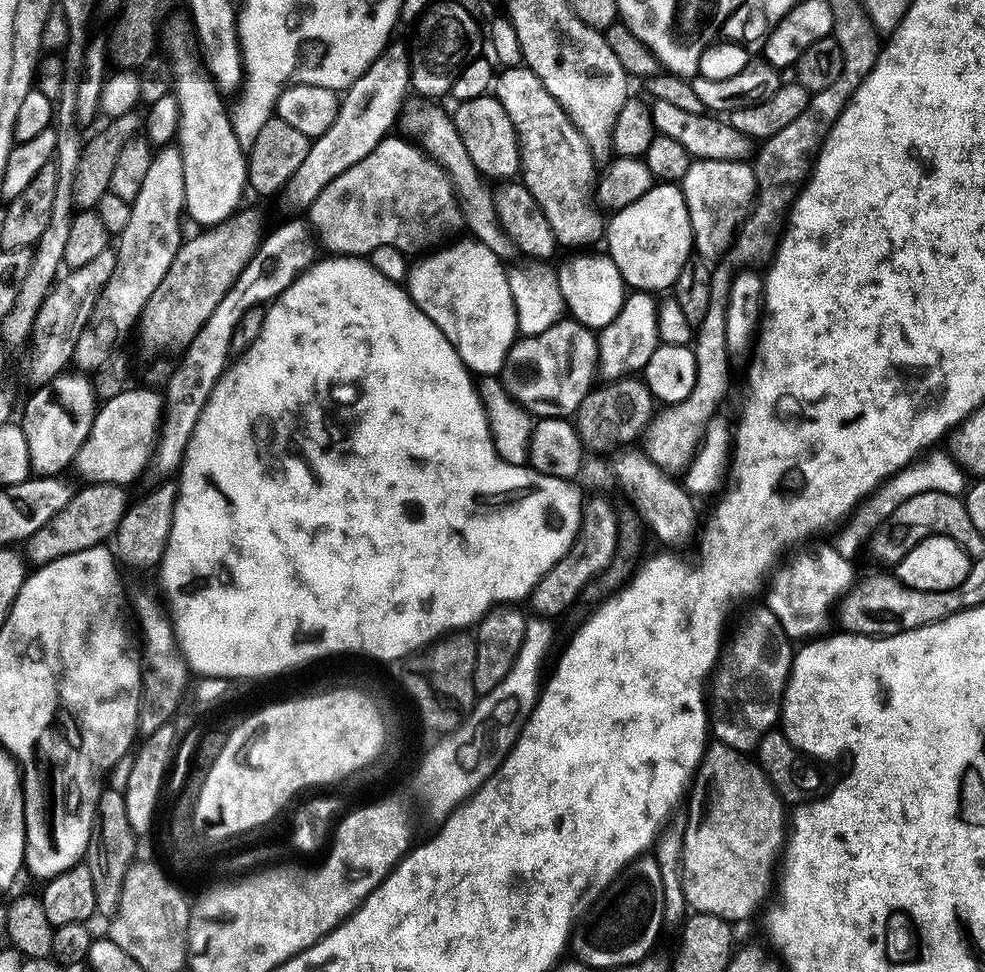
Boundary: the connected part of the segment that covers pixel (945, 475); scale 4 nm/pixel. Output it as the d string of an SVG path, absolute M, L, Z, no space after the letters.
M938 454L929 462L913 463L902 471L891 477L880 489L869 497L867 502L861 503L856 511L849 517L846 527L838 536L834 550L847 560L856 558L856 554L863 546L864 542L873 537L873 534L884 524L896 511L897 507L904 501L908 501L915 494L926 492L940 492L960 496L965 493L968 481L966 482L965 469L956 463L949 454Z

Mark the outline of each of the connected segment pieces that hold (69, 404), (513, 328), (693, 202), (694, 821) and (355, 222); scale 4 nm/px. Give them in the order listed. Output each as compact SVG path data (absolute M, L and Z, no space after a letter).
M65 370L51 377L49 384L44 384L24 404L24 422L22 429L26 438L26 445L29 451L29 466L31 471L38 476L59 476L65 470L73 467L78 450L82 442L86 442L86 434L90 434L90 426L96 417L98 397L91 379L83 376L85 373Z
M471 238L457 239L417 260L420 261L411 265L406 279L406 291L412 301L419 306L422 314L426 314L426 318L430 318L430 322L434 322L434 326L438 326L438 330L442 330L442 334L446 334L469 372L480 376L503 373L508 352L518 339L516 307L510 294L505 261L499 260L494 250Z
M693 159L682 181L690 214L694 252L699 259L716 262L733 247L738 229L756 198L756 173L744 160Z
M712 742L709 743L708 747L704 750L704 757L700 760L700 767L697 768L695 776L692 777L692 782L690 785L690 791L687 793L686 796L686 808L688 804L688 820L685 819L683 821L684 825L684 855L682 857L682 875L679 877L679 881L681 886L684 887L684 902L685 905L689 909L691 909L692 912L705 912L706 914L718 914L718 918L722 918L723 920L729 921L729 922L737 922L736 920L744 920L747 918L747 916L752 916L755 914L756 911L760 908L760 903L763 902L764 899L767 898L768 895L773 895L774 892L774 882L772 886L772 871L776 868L776 859L781 859L782 856L782 849L785 847L786 844L786 812L784 816L784 811L786 811L786 805L783 800L780 799L779 794L776 792L775 786L768 781L768 776L763 772L763 770L760 769L759 763L755 759L749 758L745 753L739 752L738 750L734 750L730 746L726 746L725 744L719 743L719 742Z
M385 138L370 150L370 154L366 154L366 158L362 158L362 162L354 162L350 170L338 174L338 178L334 178L334 182L330 182L330 186L326 186L326 190L322 190L307 209L307 219L315 235L331 249L331 253L364 258L378 246L394 246L403 254L424 254L439 249L445 242L455 241L461 235L464 211L460 208L452 177L444 165L421 151L415 143L404 138L392 139Z

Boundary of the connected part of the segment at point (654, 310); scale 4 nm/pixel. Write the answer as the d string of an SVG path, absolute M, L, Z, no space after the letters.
M632 290L624 297L624 305L617 316L604 328L599 329L599 375L605 381L621 380L623 376L643 373L646 362L650 362L650 354L660 345L658 320L660 304L657 297L650 292Z

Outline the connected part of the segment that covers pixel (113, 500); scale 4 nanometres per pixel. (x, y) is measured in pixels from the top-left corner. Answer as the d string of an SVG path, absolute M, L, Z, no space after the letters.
M85 483L85 488L73 491L70 502L42 526L26 541L26 556L33 565L48 564L52 560L62 558L71 552L86 550L87 548L101 547L105 542L111 541L118 530L118 522L122 522L122 514L126 514L130 503L125 489L119 484Z

